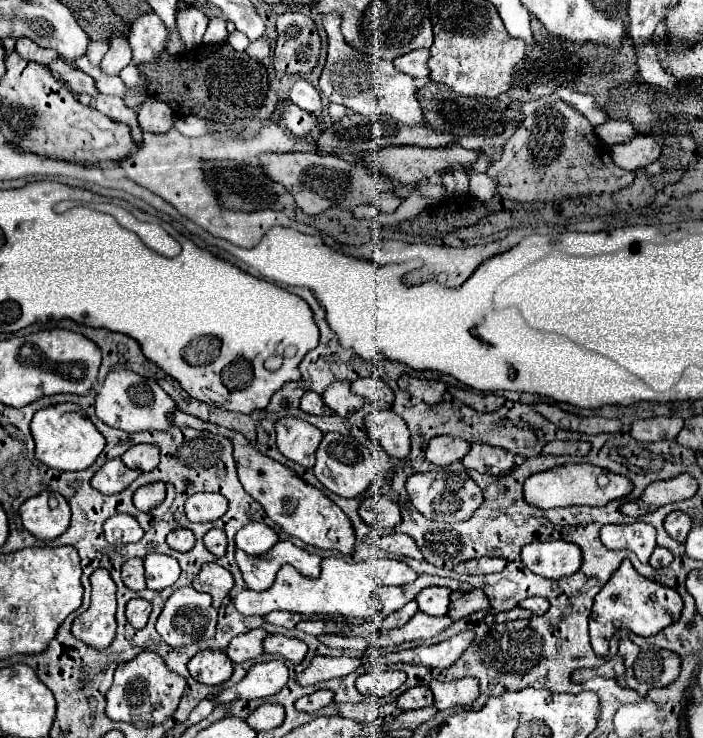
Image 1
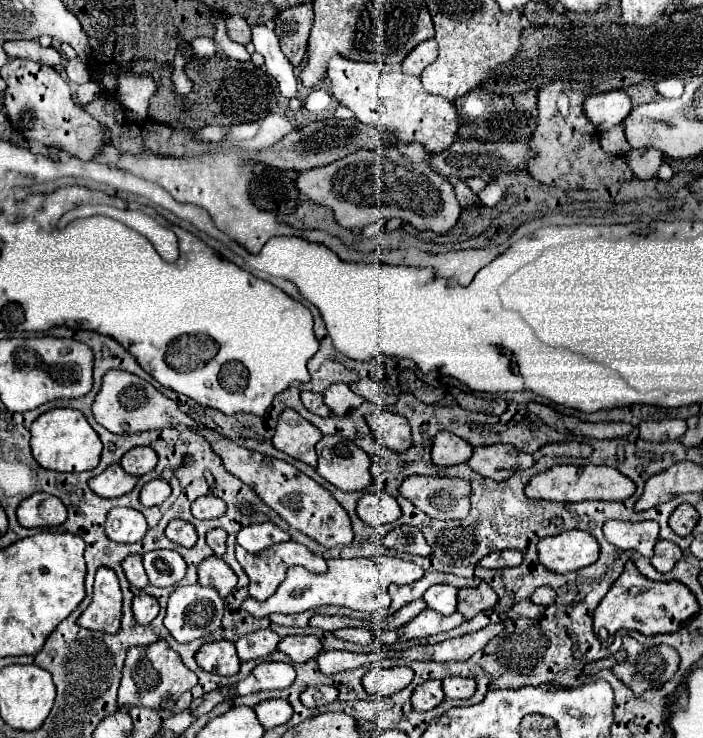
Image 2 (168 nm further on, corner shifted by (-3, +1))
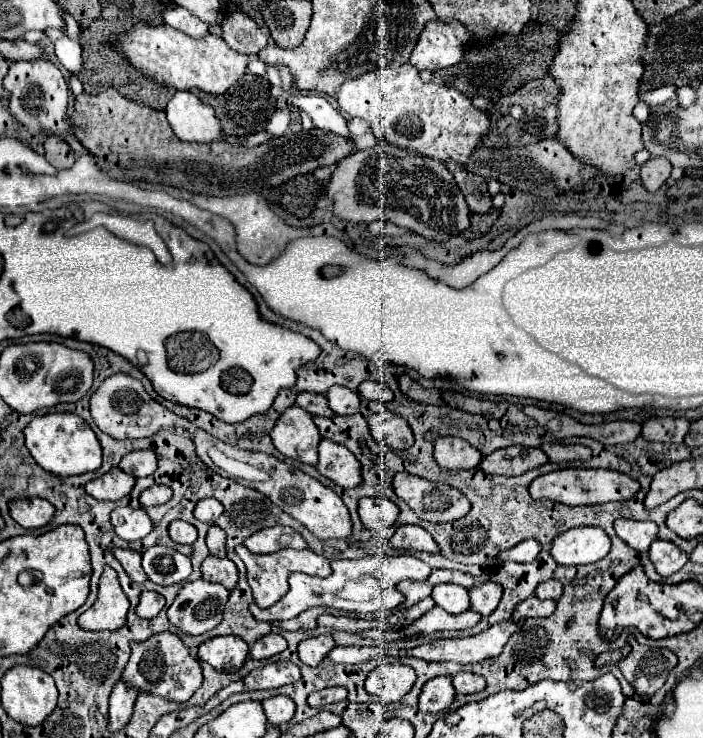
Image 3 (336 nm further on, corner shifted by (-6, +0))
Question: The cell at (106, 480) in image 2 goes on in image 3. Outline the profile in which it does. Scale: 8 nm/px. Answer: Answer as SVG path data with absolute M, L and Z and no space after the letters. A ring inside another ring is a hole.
M115 467L109 473L105 473L103 477L89 481L85 485L85 489L95 499L101 499L101 501L119 501L121 497L131 493L133 485L135 485L135 477L131 477L125 471L121 471L119 467Z

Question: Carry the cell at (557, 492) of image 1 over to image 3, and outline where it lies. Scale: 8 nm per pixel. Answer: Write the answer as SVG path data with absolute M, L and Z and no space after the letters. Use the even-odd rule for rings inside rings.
M557 469L537 477L529 485L533 499L549 499L565 505L595 505L609 501L627 501L639 491L639 483L625 473L611 469Z

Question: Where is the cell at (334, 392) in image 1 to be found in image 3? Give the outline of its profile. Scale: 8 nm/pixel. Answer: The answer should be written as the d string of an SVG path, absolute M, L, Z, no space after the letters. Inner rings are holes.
M333 385L327 393L325 393L329 407L337 413L337 415L355 415L359 411L359 395L347 387L341 385Z

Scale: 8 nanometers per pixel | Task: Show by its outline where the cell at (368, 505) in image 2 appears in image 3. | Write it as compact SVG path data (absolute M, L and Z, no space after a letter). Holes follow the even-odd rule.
M363 497L359 501L361 523L369 529L387 529L399 517L399 507L387 497Z

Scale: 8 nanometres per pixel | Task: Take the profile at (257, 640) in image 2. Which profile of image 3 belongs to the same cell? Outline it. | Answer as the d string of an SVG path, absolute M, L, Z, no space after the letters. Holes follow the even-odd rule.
M269 633L249 647L249 657L251 659L269 659L285 649L287 649L287 641L277 633Z

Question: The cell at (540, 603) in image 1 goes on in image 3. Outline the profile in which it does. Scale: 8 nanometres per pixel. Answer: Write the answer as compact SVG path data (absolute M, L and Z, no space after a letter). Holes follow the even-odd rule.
M555 579L543 581L543 583L537 587L537 591L535 591L535 595L537 595L539 599L553 599L553 601L557 601L557 599L561 597L561 593L563 593L563 587L561 587L561 583L555 581Z

